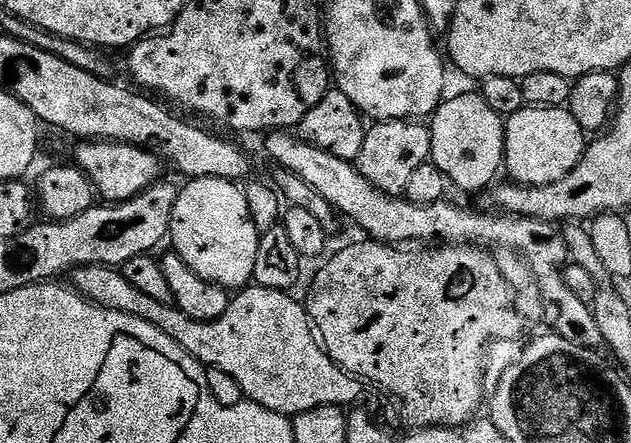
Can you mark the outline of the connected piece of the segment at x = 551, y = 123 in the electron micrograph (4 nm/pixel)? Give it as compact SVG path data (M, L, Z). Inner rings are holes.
M530 107L507 116L504 124L504 167L511 178L524 187L541 187L562 181L584 155L586 132L563 107Z

